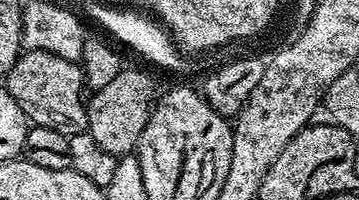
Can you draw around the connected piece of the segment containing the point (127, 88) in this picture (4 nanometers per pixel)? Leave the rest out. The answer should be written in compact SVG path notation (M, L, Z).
M131 68L121 70L109 86L94 93L86 101L87 131L91 133L97 143L109 154L114 156L130 156L138 149L141 134L145 134L145 126L149 122L151 113L157 103L155 84L143 72Z

